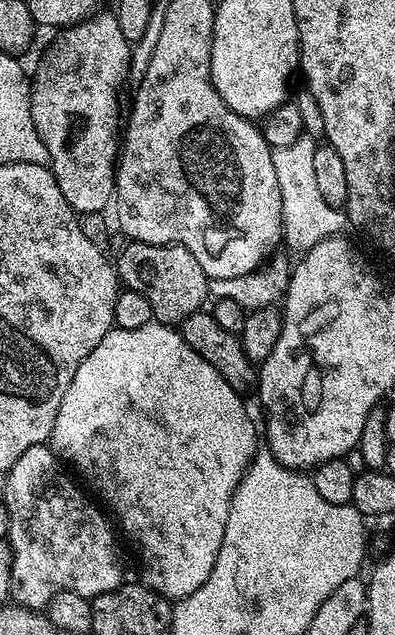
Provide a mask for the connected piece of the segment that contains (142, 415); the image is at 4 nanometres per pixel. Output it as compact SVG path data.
M153 321L144 324L144 328L110 329L104 336L104 340L100 340L100 344L96 344L96 348L88 352L80 368L76 368L72 376L72 384L68 384L68 392L64 392L64 400L60 400L60 412L56 412L56 424L48 439L49 445L59 459L81 479L84 486L86 481L85 489L111 515L114 513L118 517L123 532L138 545L138 558L142 561L143 579L141 578L141 581L167 600L186 598L192 592L196 592L196 588L200 588L210 575L212 564L216 560L216 552L220 550L223 540L230 501L236 492L238 481L242 479L242 473L250 467L259 449L260 438L259 435L258 438L254 435L254 422L246 415L246 406L242 403L242 398L243 395L233 390L228 380L224 380L224 376L216 372L216 368L212 368L195 350L188 348L188 344L175 327L163 326L162 323Z

